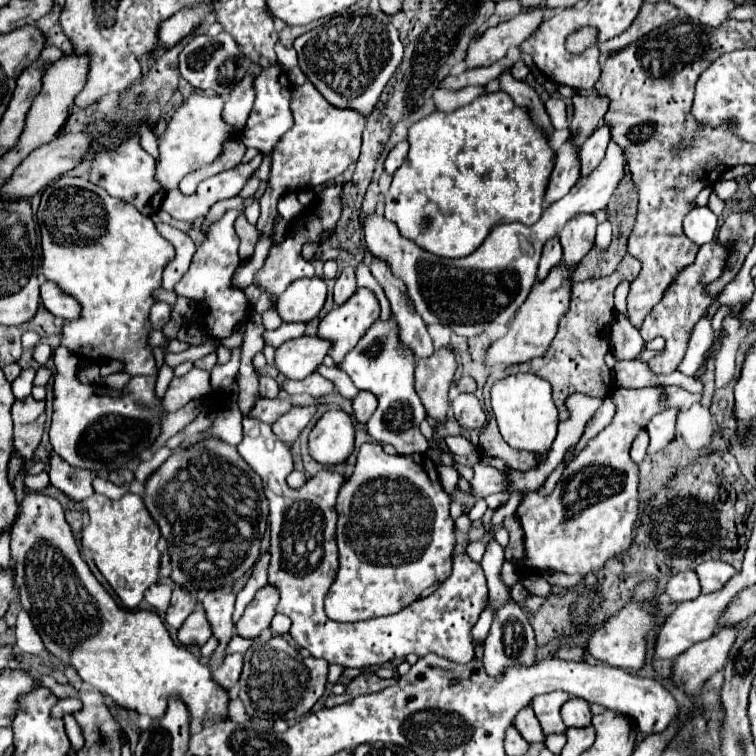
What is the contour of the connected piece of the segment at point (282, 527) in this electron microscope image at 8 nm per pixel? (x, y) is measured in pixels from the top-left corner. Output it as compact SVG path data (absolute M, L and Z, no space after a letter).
M246 419L244 439L236 447L242 459L264 479L264 495L268 499L268 521L272 529L270 541L270 569L268 583L278 587L280 603L278 613L292 619L292 639L310 651L312 657L322 657L328 663L342 667L370 667L382 665L394 659L404 659L408 653L424 657L436 653L452 663L470 663L474 659L474 645L470 637L472 625L478 621L486 599L488 587L480 563L474 563L466 553L454 555L452 575L432 595L418 599L398 613L358 623L336 623L324 613L324 597L338 571L338 547L336 547L336 497L346 477L322 469L302 489L290 489L286 485L288 473L294 469L288 447L274 435L272 427Z

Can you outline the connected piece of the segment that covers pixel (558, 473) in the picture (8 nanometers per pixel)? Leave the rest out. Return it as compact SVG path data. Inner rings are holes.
M563 459L560 465L558 465L558 467L554 470L554 473L552 473L552 475L546 479L546 483L544 483L544 489L542 489L542 493L544 493L544 495L548 495L548 491L550 491L550 489L554 489L554 485L556 485L556 481L562 477L564 469L565 463Z

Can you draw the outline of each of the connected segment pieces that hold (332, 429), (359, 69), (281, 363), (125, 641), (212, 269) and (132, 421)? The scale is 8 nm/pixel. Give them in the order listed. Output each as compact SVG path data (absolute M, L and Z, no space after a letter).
M326 411L310 431L310 455L322 465L336 465L348 459L354 449L354 425L346 411Z
M356 9L328 19L316 29L300 35L294 41L298 65L312 85L336 107L356 109L368 115L388 79L402 61L402 41L390 17L382 11Z
M318 335L290 339L276 349L276 367L288 379L306 379L318 369L330 351L330 341Z
M26 493L20 503L18 519L10 529L12 535L12 561L16 569L16 587L20 591L22 607L28 611L30 619L36 623L36 629L46 645L46 649L58 657L62 663L72 665L82 681L96 687L104 695L110 695L116 705L124 709L138 711L152 719L162 719L168 709L170 695L178 695L192 719L208 721L226 721L230 695L226 689L214 683L212 673L202 665L186 647L176 647L166 625L154 611L128 611L116 605L108 591L98 583L98 579L88 569L86 561L80 557L70 525L64 519L62 505L44 493Z
M232 209L226 211L226 215L214 223L208 231L208 237L202 241L202 245L196 249L190 269L184 273L184 277L174 285L174 291L194 303L206 305L206 315L202 317L202 327L206 329L206 335L214 339L224 339L234 333L234 329L248 321L250 315L250 303L242 289L232 285L232 275L240 265L238 255L238 235L234 231L234 221L242 211Z
M58 347L54 351L56 377L54 377L54 415L50 423L52 449L74 467L94 469L100 473L122 469L130 465L132 457L148 449L148 445L152 445L154 439L158 437L158 415L162 413L162 409L160 409L160 399L156 399L154 395L156 377L132 377L130 383L118 391L98 383L88 383L88 385L80 383L76 379L76 363L78 357L70 353L66 347Z

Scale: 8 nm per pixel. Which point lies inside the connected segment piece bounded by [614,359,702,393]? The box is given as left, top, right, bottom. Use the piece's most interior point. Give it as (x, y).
(635, 373)

